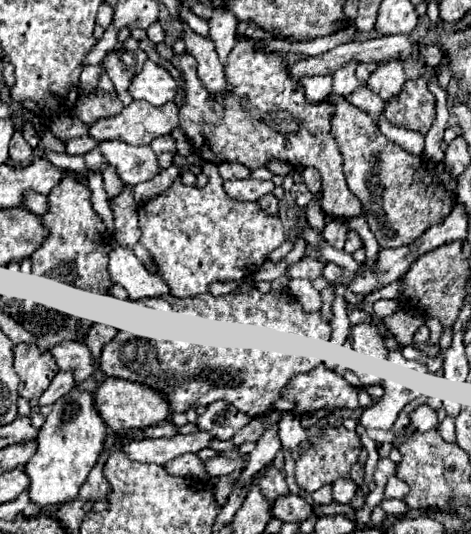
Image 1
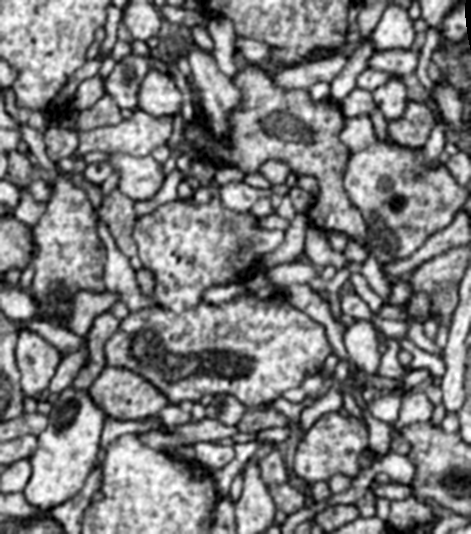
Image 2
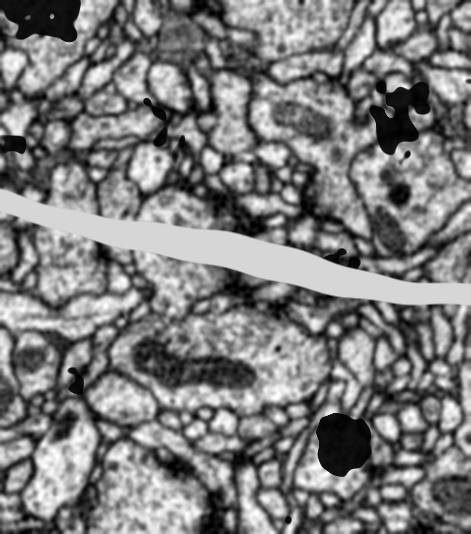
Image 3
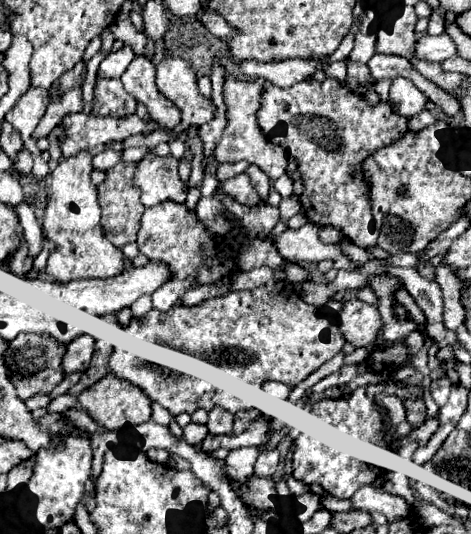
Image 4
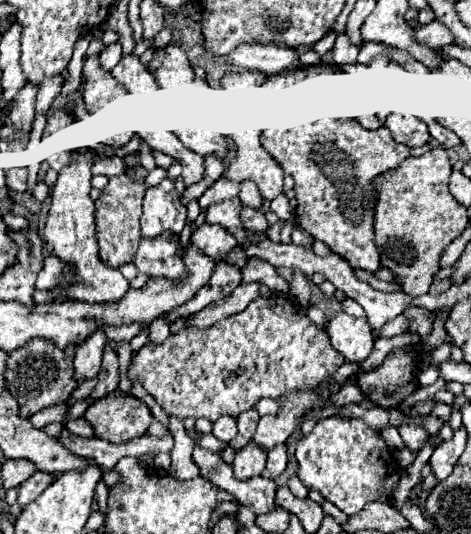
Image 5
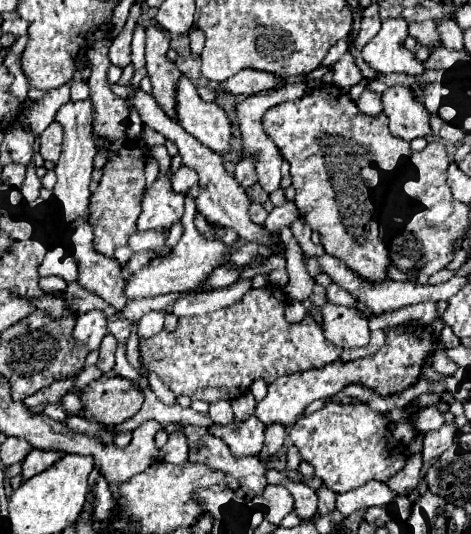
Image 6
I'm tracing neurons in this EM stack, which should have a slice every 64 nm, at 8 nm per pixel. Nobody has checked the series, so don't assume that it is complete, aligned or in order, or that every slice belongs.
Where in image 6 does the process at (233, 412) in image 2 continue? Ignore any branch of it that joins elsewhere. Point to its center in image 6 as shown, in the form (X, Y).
(221, 412)

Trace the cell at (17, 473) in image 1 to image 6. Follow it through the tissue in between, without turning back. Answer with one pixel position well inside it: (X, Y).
(38, 461)

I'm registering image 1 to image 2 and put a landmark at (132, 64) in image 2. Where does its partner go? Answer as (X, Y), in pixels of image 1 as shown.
(134, 54)

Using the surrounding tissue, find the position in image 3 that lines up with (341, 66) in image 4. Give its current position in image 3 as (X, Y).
(339, 63)

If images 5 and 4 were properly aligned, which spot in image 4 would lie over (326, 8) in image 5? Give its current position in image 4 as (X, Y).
(334, 23)

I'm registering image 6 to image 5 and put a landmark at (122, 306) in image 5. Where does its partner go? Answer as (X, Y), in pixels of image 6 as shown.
(119, 289)

